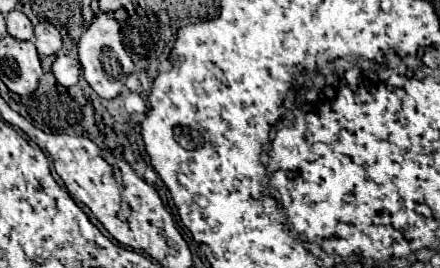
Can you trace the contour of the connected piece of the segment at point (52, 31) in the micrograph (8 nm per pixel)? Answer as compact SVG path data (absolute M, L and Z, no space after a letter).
M40 22L34 28L34 46L40 56L52 56L62 48L60 32L50 22Z

